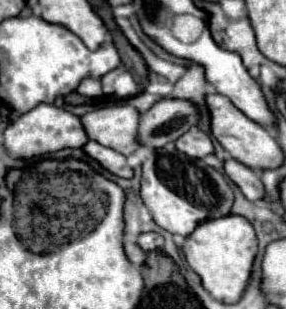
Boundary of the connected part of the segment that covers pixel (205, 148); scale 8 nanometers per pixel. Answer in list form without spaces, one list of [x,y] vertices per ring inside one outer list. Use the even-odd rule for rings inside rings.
[[[193,127],[183,137],[179,137],[175,141],[175,145],[177,145],[177,149],[181,153],[185,153],[185,155],[189,155],[193,159],[203,159],[203,157],[207,157],[207,155],[211,155],[215,151],[211,137],[205,131],[201,131],[199,127]]]

